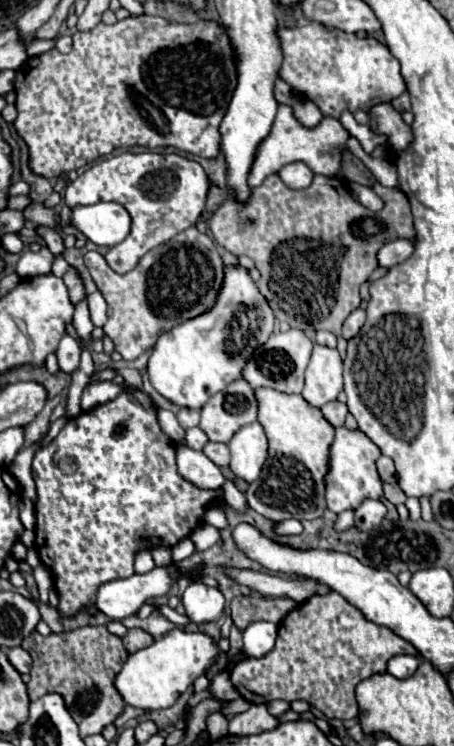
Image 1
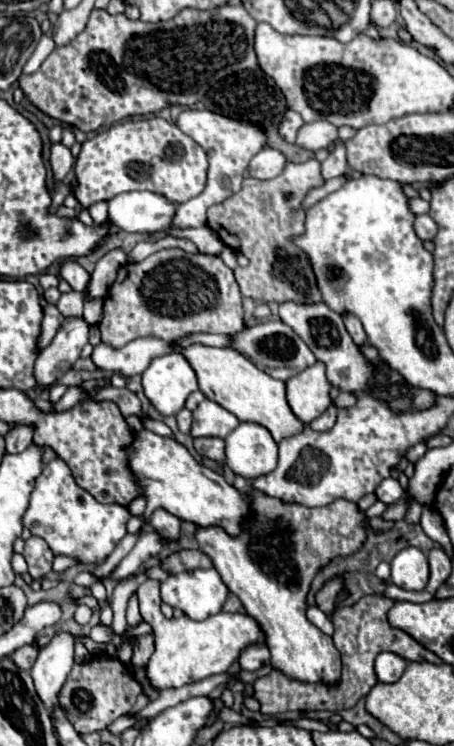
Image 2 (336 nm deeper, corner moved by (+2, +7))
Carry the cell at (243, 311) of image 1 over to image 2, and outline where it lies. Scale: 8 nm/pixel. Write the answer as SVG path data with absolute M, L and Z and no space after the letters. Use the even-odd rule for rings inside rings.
M168 353L152 359L142 373L142 387L162 415L176 415L188 395L198 391L198 379L182 353Z

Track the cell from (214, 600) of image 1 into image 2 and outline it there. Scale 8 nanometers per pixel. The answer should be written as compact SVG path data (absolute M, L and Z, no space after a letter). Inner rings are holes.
M216 569L184 571L162 581L162 601L194 621L220 613L226 597L228 587Z

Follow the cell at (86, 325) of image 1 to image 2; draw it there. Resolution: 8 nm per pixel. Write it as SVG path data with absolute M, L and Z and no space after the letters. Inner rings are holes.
M62 143L52 145L50 165L52 165L52 173L54 173L54 185L58 189L60 183L64 181L64 177L68 175L68 171L72 169L72 165L74 165L74 157L72 157L70 149L66 149Z

